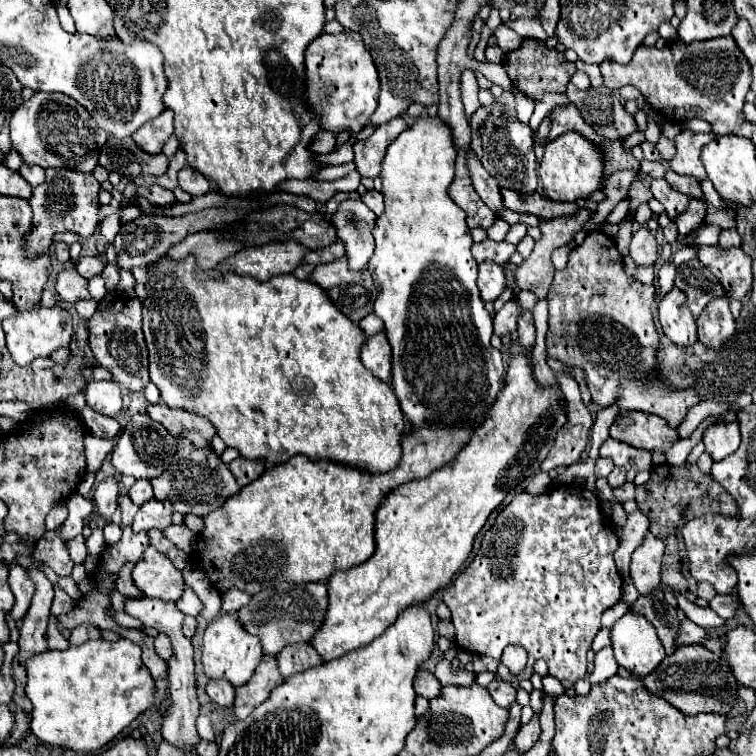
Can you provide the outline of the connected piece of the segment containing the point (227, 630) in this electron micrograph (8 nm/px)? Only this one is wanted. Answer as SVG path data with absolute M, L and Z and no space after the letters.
M224 614L214 618L204 630L204 646L202 646L202 666L208 678L224 678L234 686L246 684L262 660L264 652L260 648L260 638L244 632L244 626L238 622L238 616Z

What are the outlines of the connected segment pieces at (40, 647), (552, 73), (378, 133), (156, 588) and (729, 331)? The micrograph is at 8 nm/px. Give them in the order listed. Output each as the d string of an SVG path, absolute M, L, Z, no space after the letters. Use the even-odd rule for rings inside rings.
M34 560L34 564L36 564L36 566L28 568L26 572L28 572L30 580L34 580L36 590L34 590L32 606L30 606L28 614L24 616L24 620L22 620L20 640L18 640L20 652L18 652L16 660L14 660L14 674L12 674L12 676L14 676L14 682L16 682L14 702L16 702L16 706L20 706L20 708L22 708L22 710L26 710L26 712L32 712L32 704L30 704L30 700L28 700L28 698L26 698L26 694L24 694L24 686L26 686L26 660L28 660L28 658L32 658L32 656L36 656L36 654L42 654L42 652L48 648L46 628L48 628L48 618L50 618L50 604L52 604L52 598L54 598L54 584L52 584L52 582L46 578L46 574L40 570L40 564L42 564L42 562Z
M526 40L520 50L506 54L504 68L506 68L506 72L508 72L508 76L510 76L512 84L514 84L514 88L518 88L520 92L524 92L534 102L542 100L542 96L550 94L550 92L564 94L566 86L568 86L568 82L572 78L572 74L576 72L576 66L572 62L568 62L562 52L550 50L544 44L540 44L538 40Z
M404 118L390 120L388 124L382 124L374 130L372 136L366 140L354 142L354 164L360 176L376 178L380 174L380 164L386 154L386 148L398 138L400 132L408 130L408 122Z
M156 548L154 558L144 558L144 572L132 572L132 578L136 588L148 598L176 602L184 592L182 572L164 554L158 554Z
M714 300L698 316L698 342L706 348L722 348L734 334L734 316L728 308L728 300Z

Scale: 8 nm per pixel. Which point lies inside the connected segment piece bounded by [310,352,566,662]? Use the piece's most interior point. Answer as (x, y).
(425, 529)

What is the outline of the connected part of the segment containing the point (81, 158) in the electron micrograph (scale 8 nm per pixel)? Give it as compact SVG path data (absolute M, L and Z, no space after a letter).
M36 92L30 100L22 102L10 118L12 146L20 152L24 164L38 164L42 168L74 168L78 172L92 172L98 164L100 148L106 144L108 134L76 100L66 94Z

